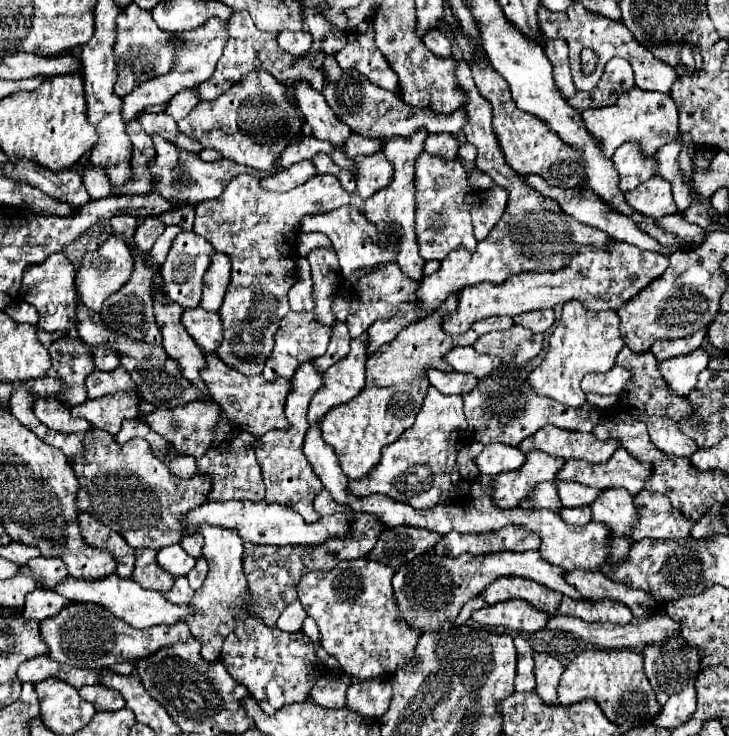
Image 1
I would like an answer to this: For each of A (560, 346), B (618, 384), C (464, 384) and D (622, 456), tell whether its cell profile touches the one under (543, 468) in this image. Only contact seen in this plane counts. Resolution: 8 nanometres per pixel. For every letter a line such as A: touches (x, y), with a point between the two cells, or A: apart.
A: apart
B: apart
C: apart
D: touches (559, 469)

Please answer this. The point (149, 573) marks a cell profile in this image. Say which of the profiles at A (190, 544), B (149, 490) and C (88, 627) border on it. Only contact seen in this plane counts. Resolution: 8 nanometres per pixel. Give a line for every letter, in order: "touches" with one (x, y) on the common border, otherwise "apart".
A: apart
B: touches (147, 547)
C: apart

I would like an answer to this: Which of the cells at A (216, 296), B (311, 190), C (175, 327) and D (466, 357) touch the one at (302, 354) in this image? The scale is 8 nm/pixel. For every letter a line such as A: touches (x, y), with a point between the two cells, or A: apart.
A: apart
B: touches (274, 341)
C: apart
D: apart

